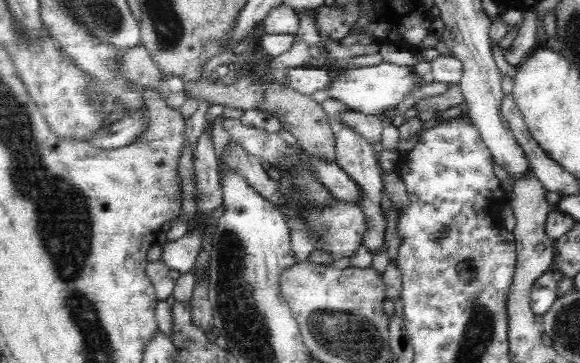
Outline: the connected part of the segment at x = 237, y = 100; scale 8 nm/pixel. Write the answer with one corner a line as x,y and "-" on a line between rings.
248,75
242,76
239,80
234,79
229,86
220,82
210,82
206,77
199,82
184,82
182,89
189,97
196,101
208,99
210,103
218,103
224,107
234,109
266,109
272,112
281,122
284,130
289,131
296,137
301,148
310,156
323,158
324,161
334,162
336,159
335,137
324,113
323,106
314,102
311,96
298,93
294,88
284,88
278,84
256,84

